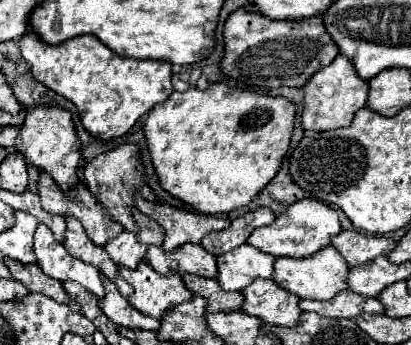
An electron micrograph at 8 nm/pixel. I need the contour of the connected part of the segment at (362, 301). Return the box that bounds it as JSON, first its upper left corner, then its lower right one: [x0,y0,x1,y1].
[300,289,384,319]

